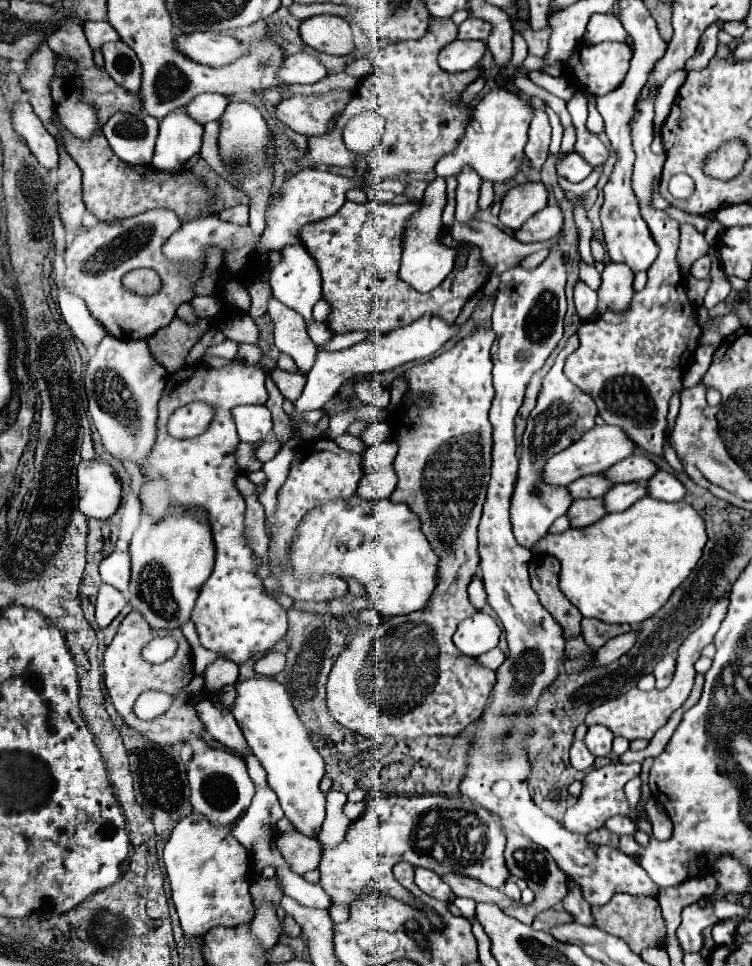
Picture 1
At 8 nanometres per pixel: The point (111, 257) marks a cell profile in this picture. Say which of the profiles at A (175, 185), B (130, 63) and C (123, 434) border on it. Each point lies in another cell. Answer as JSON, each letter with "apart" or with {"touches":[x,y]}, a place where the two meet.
{"A":{"touches":[143,212]},"B":"apart","C":{"touches":[126,339]}}

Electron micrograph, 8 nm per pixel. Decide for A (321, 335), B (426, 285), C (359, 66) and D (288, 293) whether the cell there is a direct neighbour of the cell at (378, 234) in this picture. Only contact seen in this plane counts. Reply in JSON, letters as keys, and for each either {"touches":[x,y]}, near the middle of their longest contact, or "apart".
{"A":{"touches":[329,329]},"B":{"touches":[402,255]},"C":"apart","D":{"touches":[317,267]}}

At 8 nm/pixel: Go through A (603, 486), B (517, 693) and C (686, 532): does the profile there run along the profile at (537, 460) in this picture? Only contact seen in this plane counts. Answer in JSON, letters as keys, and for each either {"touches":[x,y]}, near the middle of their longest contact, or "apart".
{"A":{"touches":[569,493]},"B":{"touches":[509,512]},"C":{"touches":[539,540]}}

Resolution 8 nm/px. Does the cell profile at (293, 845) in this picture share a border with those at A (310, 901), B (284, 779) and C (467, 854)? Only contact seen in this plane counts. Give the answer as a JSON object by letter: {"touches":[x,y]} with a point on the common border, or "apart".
{"A":{"touches":[291,870]},"B":{"touches":[305,835]},"C":{"touches":[321,857]}}

